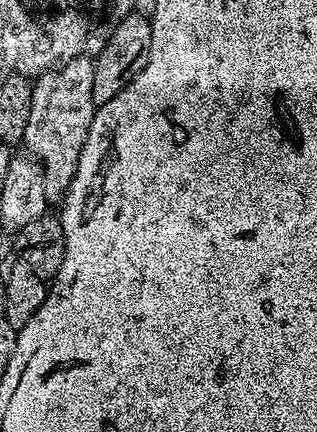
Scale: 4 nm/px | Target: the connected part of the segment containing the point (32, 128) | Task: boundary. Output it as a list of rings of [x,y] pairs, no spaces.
[[[84,55],[41,73],[32,85],[30,119],[26,119],[22,145],[40,163],[49,203],[63,202],[74,179],[74,171],[78,169],[78,155],[82,155],[90,123],[98,108],[92,98],[93,91],[94,64]]]

